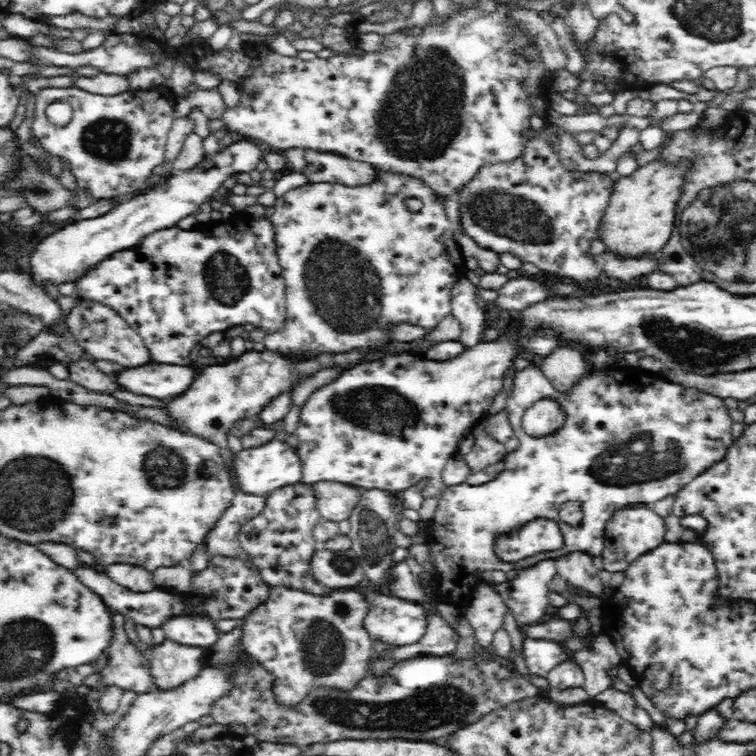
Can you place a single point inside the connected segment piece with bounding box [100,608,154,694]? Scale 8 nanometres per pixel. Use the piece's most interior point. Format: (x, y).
(127, 667)

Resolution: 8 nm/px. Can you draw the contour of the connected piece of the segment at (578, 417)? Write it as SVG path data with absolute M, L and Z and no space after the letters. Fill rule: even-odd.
M538 364L515 371L512 388L506 398L507 419L513 434L518 437L519 446L513 452L506 453L503 461L505 467L500 474L484 484L460 482L446 486L436 504L434 516L427 521L424 534L428 546L430 574L426 586L422 586L426 568L408 554L404 560L394 562L387 570L386 588L383 590L403 602L411 602L423 608L426 624L432 614L438 612L438 604L445 603L463 610L469 604L469 596L479 583L478 572L490 570L526 569L535 563L548 559L557 559L569 552L580 550L596 557L603 549L603 530L606 521L616 509L624 508L630 503L652 503L674 495L678 489L690 484L693 476L707 469L714 461L720 460L734 441L730 418L723 399L697 388L688 388L682 384L670 383L666 378L636 378L614 368L592 370L574 386L568 394L558 392L540 370ZM553 399L565 414L562 426L544 436L530 436L521 425L524 410L535 400ZM567 500L578 500L582 503L583 518L580 524L570 526L558 516L558 507ZM538 518L554 520L562 529L564 542L562 548L548 552L538 552L519 561L504 561L496 555L494 544L500 536L510 536L520 532L528 522Z

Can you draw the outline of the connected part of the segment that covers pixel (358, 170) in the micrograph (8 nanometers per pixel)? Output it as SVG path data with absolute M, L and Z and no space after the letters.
M305 148L305 167L301 173L311 182L338 181L347 185L358 185L371 181L374 167L367 162L350 159L334 151Z

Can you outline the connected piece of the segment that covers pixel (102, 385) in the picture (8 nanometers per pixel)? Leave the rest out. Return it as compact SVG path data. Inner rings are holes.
M86 359L68 361L64 364L68 368L68 378L80 386L106 394L112 394L112 392L120 390L111 376L101 372L94 363Z

